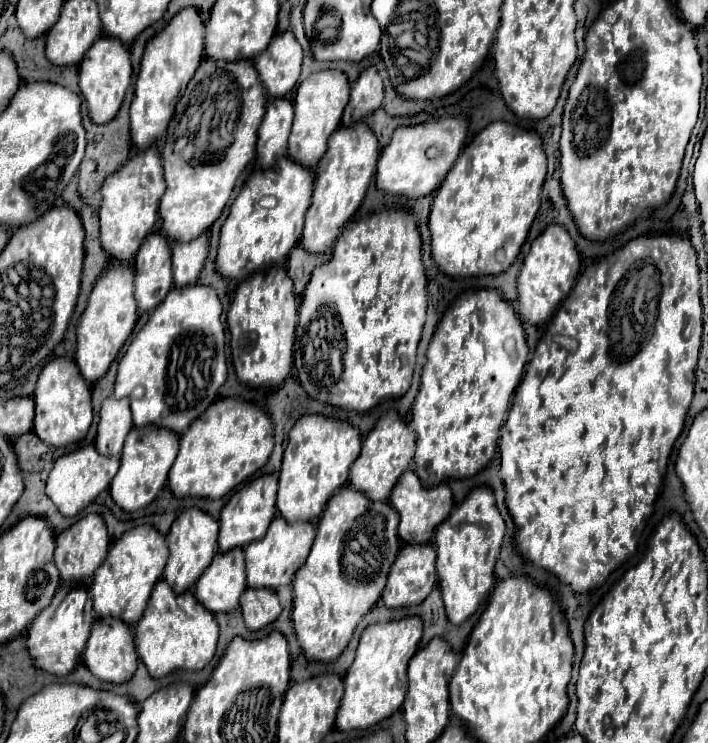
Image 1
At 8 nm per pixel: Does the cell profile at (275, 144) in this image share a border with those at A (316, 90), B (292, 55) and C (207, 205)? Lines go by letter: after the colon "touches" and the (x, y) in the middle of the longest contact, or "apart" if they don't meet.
A: touches (291, 127)
B: touches (278, 97)
C: touches (258, 128)

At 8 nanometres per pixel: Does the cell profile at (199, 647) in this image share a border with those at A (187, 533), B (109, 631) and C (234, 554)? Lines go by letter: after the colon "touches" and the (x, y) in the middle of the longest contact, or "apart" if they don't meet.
A: touches (171, 587)
B: touches (135, 643)
C: touches (201, 603)

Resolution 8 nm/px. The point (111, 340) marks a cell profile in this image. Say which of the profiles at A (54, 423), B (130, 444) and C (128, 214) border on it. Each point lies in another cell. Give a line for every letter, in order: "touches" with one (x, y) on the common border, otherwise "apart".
A: touches (81, 373)
B: apart
C: touches (120, 261)

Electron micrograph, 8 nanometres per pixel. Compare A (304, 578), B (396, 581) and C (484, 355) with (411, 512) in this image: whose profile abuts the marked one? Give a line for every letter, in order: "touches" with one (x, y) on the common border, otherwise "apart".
A: touches (398, 520)
B: touches (417, 542)
C: touches (422, 480)

